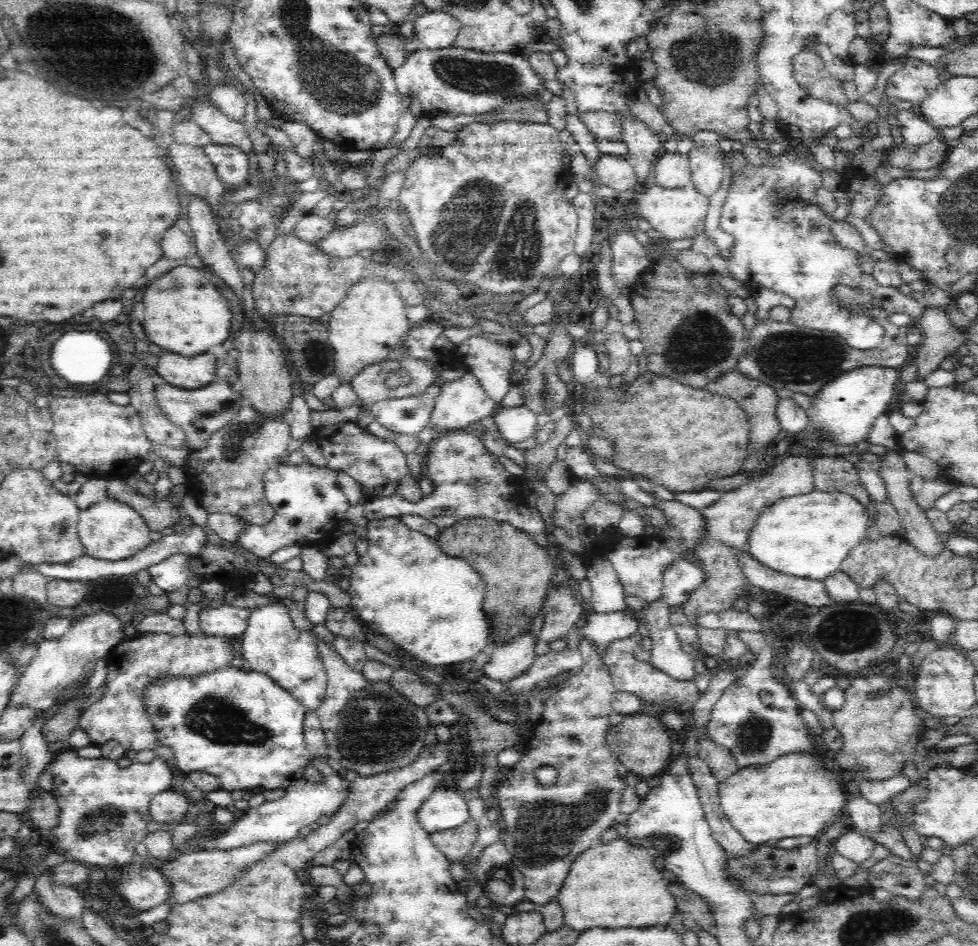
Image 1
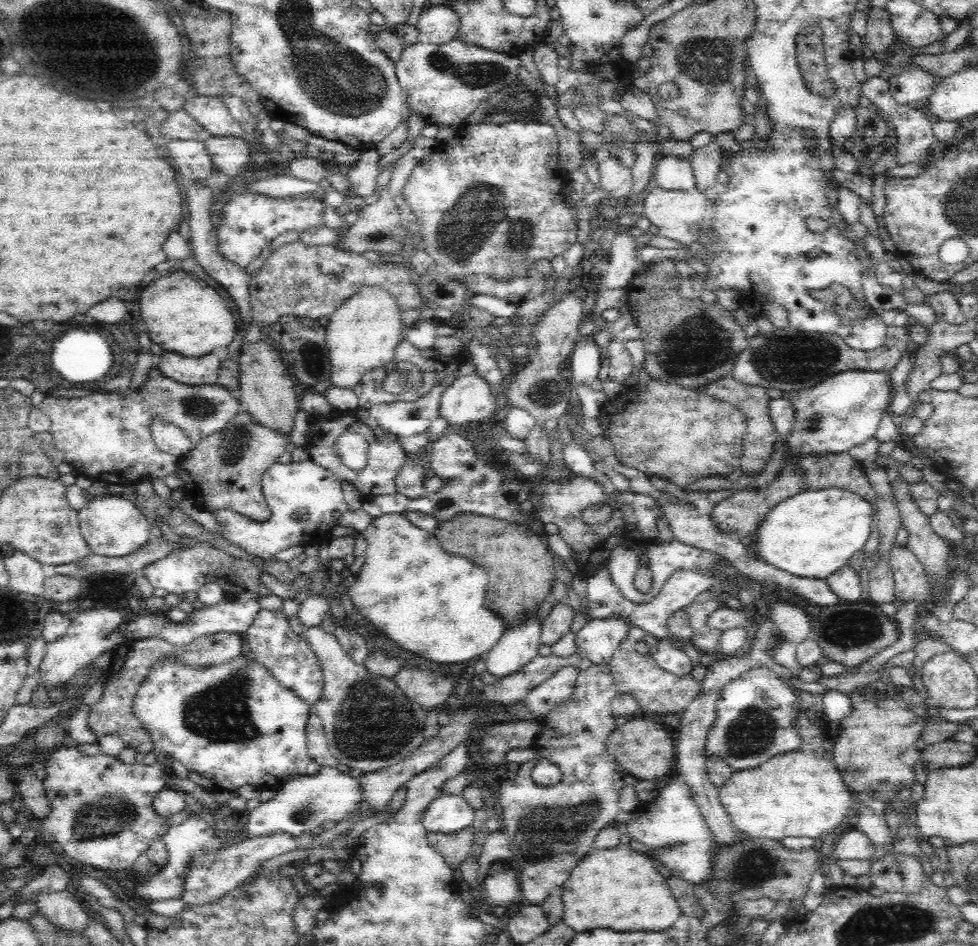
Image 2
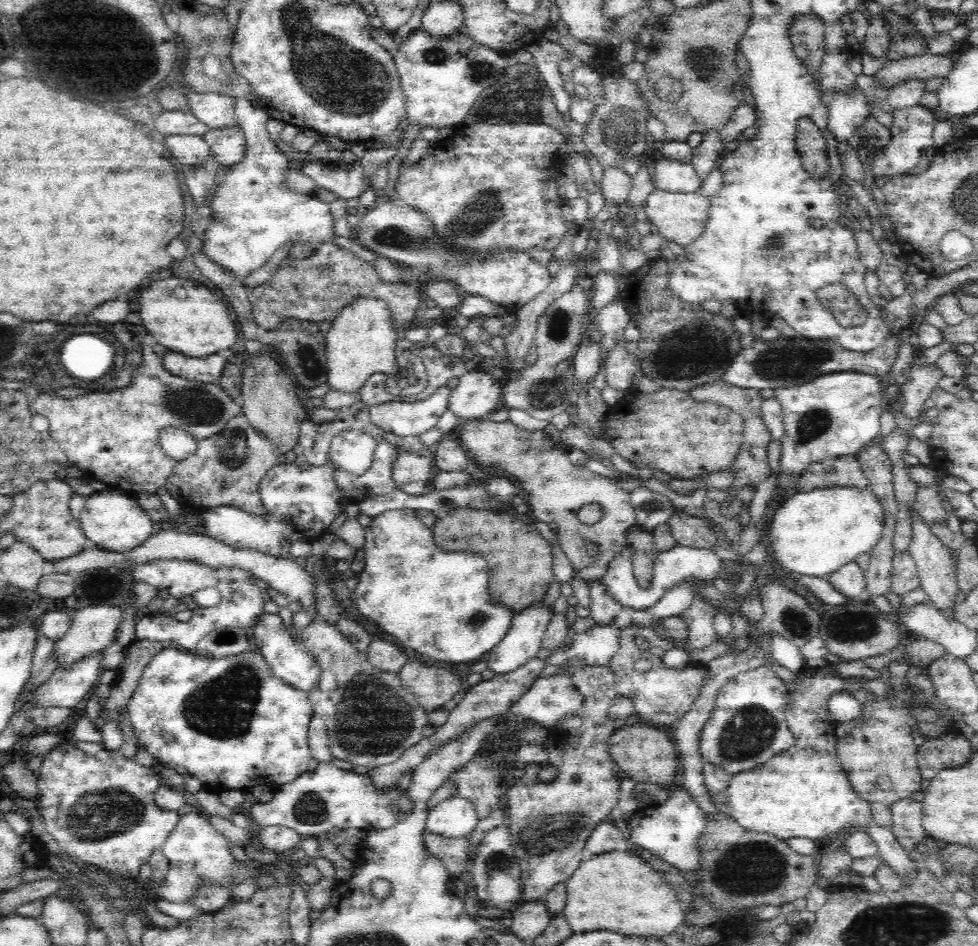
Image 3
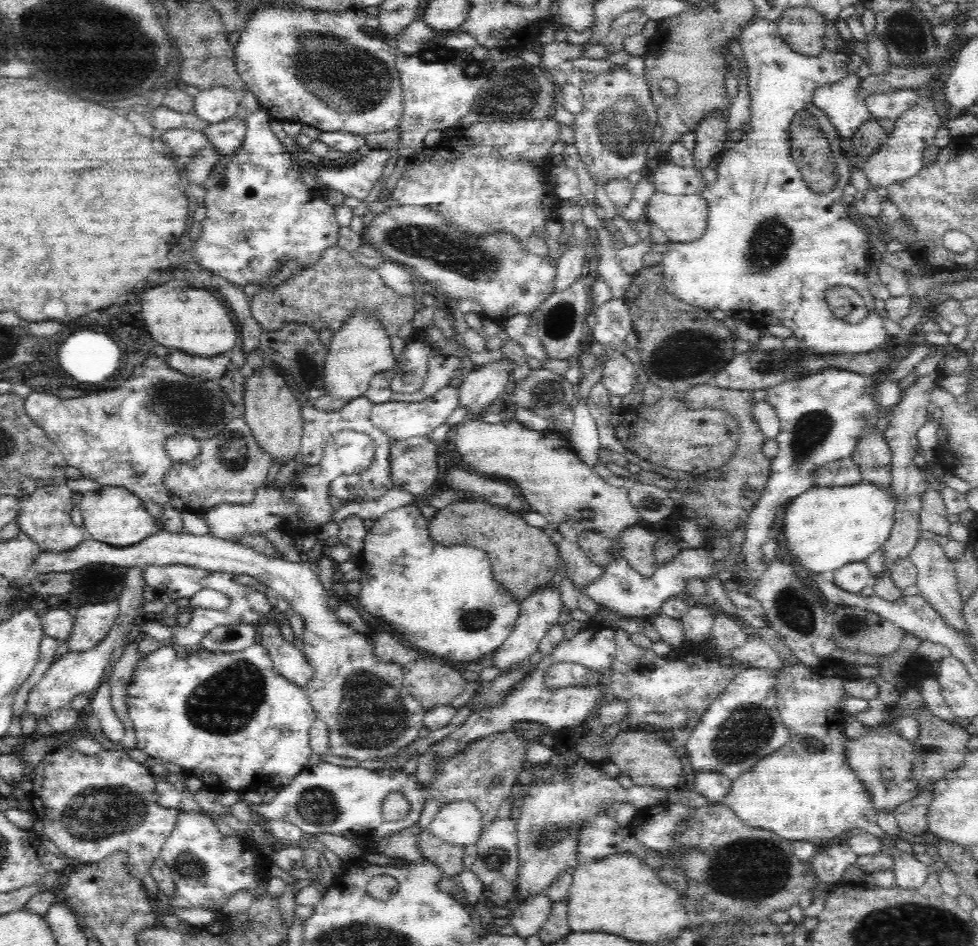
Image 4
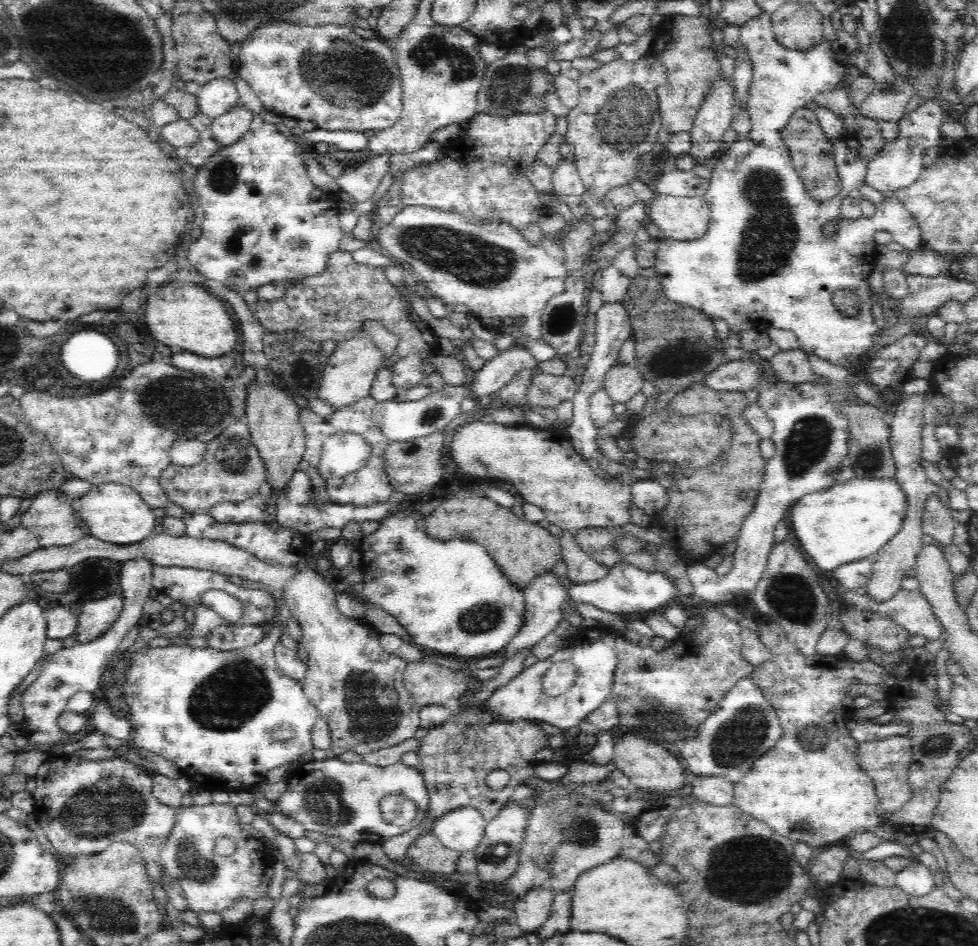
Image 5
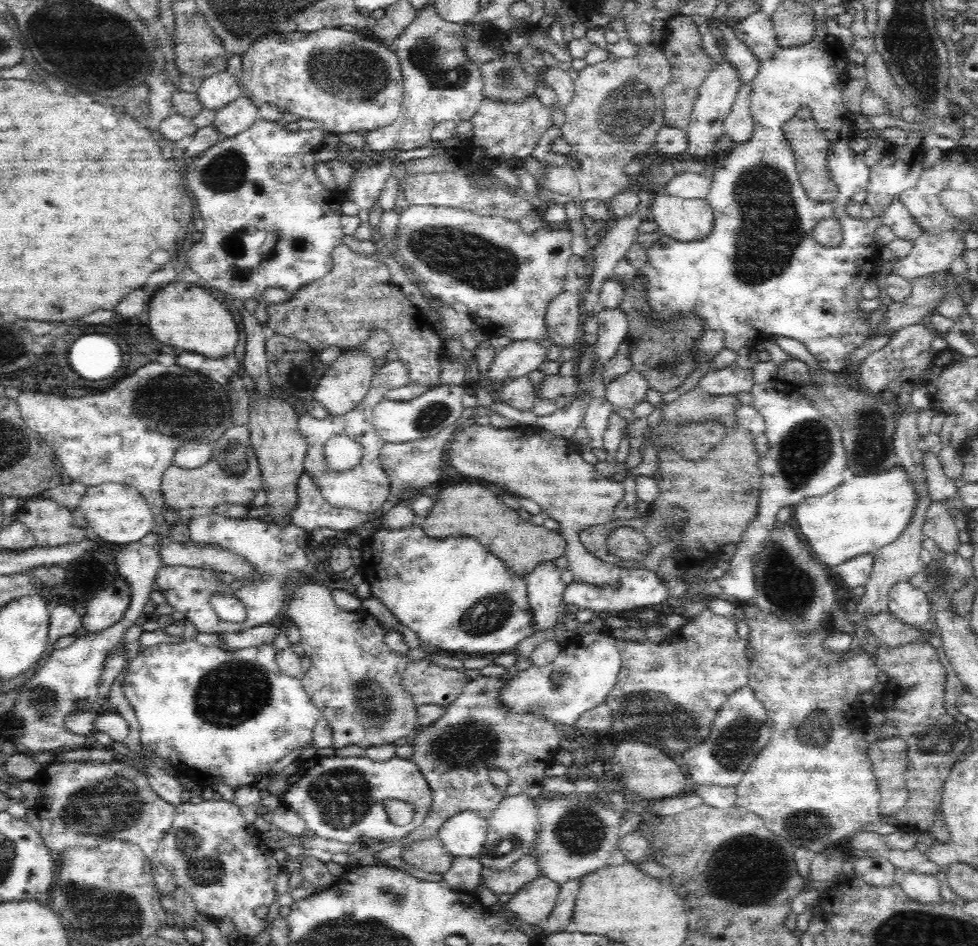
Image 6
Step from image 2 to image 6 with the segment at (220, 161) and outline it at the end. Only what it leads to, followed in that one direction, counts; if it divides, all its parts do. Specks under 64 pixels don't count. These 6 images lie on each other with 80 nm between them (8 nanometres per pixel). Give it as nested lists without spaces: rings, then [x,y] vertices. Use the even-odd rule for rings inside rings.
[[[241,94],[217,110],[213,124],[225,138],[234,138],[260,118],[258,109],[259,105],[252,98]]]

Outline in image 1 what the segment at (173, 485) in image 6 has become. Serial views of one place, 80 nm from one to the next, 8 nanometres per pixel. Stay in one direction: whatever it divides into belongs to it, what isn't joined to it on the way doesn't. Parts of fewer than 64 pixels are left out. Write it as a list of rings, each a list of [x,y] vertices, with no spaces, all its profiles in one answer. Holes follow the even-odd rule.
[[[242,400],[239,412],[222,430],[214,432],[200,450],[190,450],[182,466],[190,493],[207,512],[241,516],[247,524],[268,524],[274,509],[267,502],[263,478],[270,468],[278,467],[280,456],[291,442],[289,424],[259,416],[248,401]]]

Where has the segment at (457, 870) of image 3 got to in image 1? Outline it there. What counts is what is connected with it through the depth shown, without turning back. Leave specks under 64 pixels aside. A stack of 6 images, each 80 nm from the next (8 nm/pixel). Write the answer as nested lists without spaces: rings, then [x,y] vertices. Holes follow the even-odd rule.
[[[468,821],[458,828],[429,833],[434,846],[448,859],[450,864],[462,862],[474,850],[480,829],[475,821]]]

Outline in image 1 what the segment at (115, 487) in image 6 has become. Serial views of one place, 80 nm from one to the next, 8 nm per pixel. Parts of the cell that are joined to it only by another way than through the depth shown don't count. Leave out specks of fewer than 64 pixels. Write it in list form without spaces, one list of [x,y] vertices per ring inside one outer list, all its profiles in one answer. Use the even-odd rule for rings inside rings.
[[[99,501],[88,508],[80,509],[77,529],[80,540],[87,556],[106,561],[120,561],[128,559],[142,551],[150,544],[150,529],[146,521],[129,504],[122,501]]]

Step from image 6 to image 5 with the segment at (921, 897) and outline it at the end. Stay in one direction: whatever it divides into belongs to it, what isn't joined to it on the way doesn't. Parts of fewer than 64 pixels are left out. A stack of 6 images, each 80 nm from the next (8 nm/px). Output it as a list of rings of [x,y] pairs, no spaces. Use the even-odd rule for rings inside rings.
[[[910,865],[897,872],[895,884],[905,894],[924,897],[934,894],[934,875],[926,865]]]

